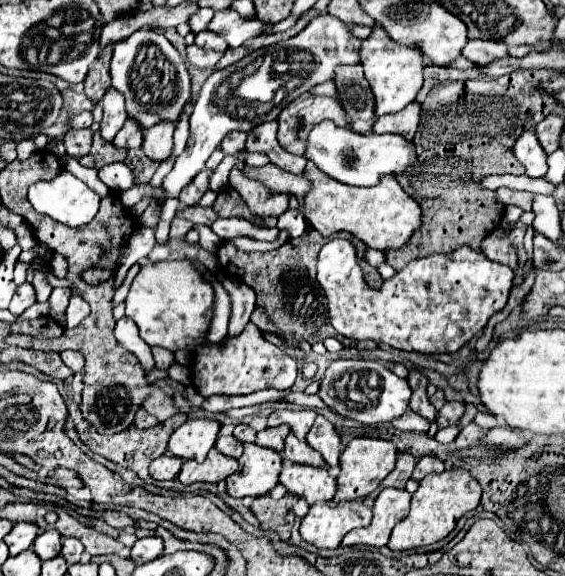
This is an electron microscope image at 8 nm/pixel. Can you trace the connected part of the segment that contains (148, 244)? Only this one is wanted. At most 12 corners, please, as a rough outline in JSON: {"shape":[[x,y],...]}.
{"shape":[[141,226],[125,246],[123,262],[115,274],[121,286],[127,270],[155,246],[155,230]]}

